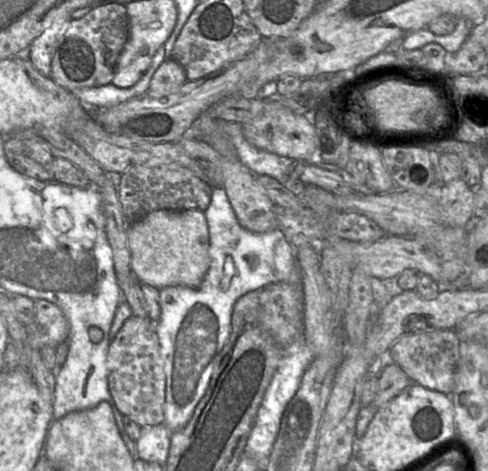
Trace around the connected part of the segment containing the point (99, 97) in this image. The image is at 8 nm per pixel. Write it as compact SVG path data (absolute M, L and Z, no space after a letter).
M161 46L154 54L145 74L132 87L119 88L110 83L98 87L80 88L70 92L86 105L87 108L108 107L123 103L146 94L153 74L164 60L165 49L164 46Z

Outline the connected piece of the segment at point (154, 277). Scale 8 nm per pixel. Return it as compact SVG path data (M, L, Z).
M200 210L152 211L128 222L127 242L133 275L159 290L169 286L198 288L210 266L208 225Z

